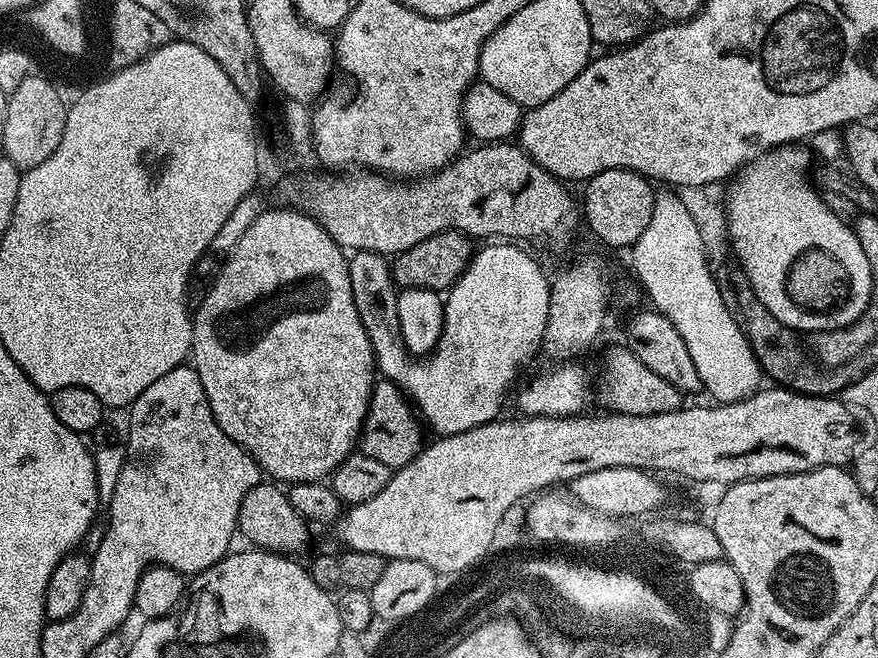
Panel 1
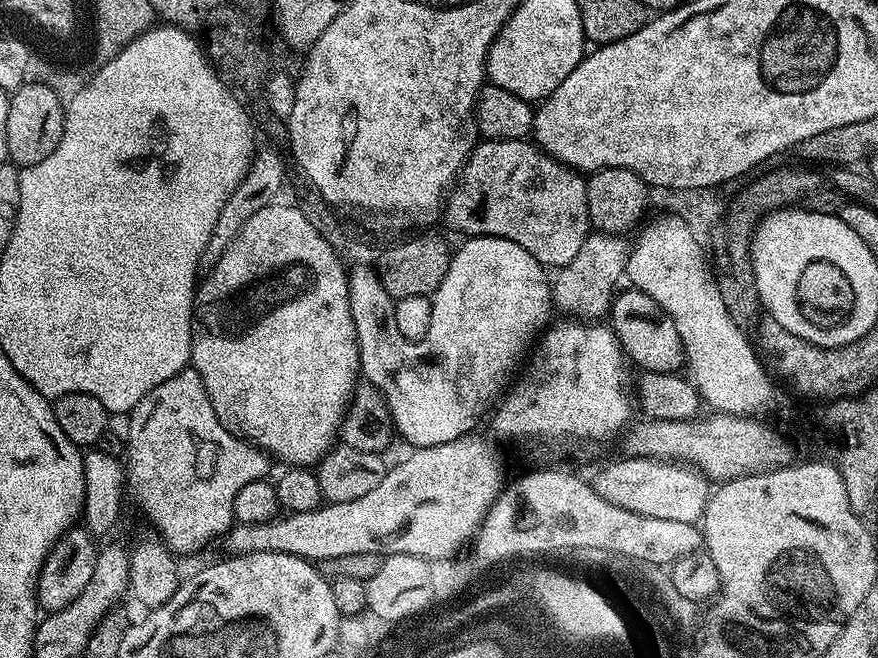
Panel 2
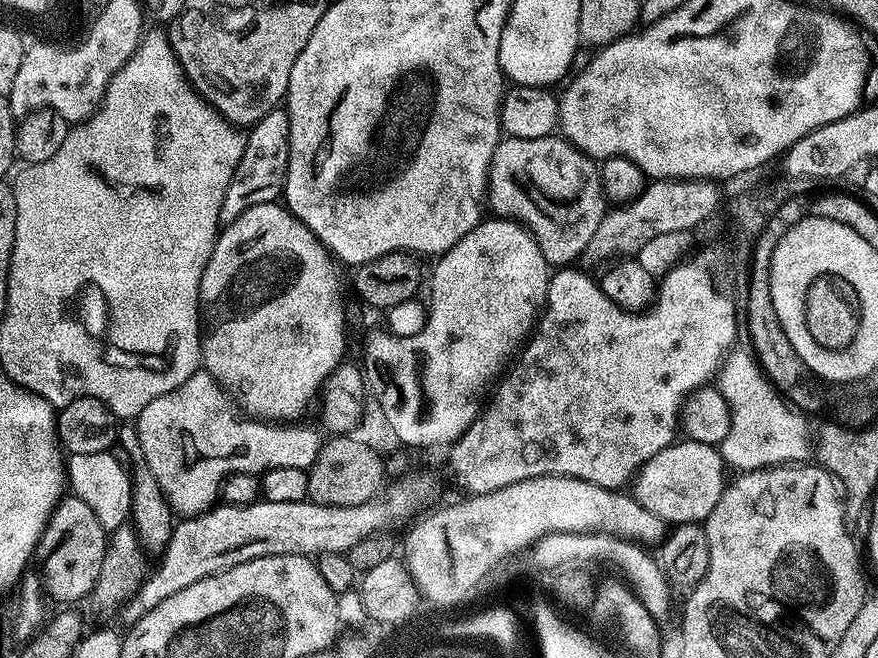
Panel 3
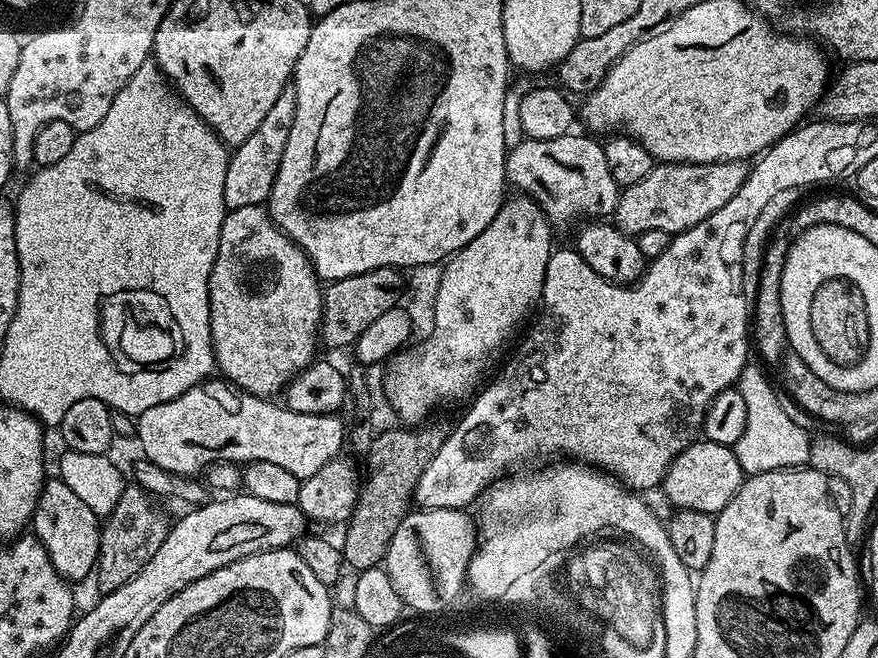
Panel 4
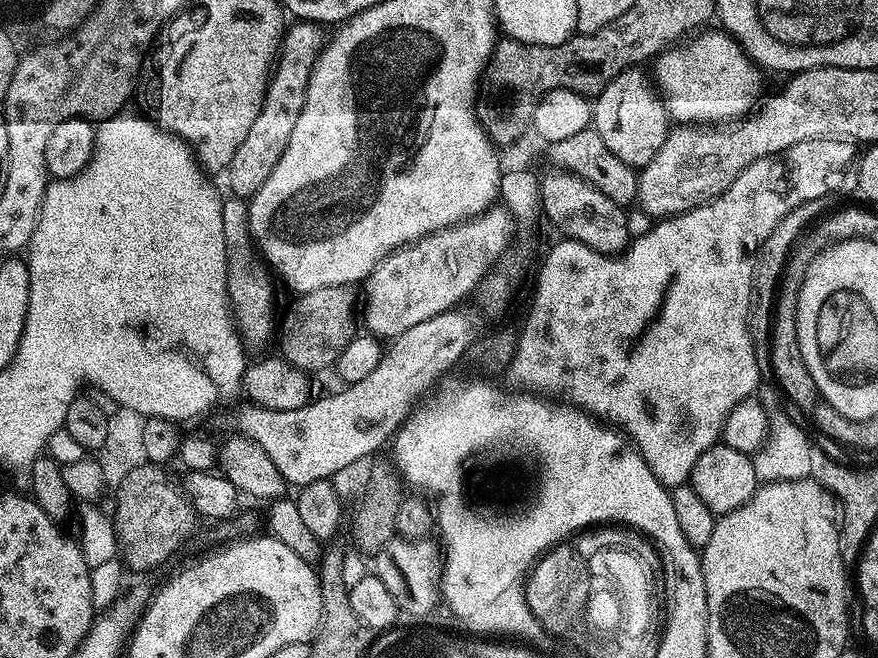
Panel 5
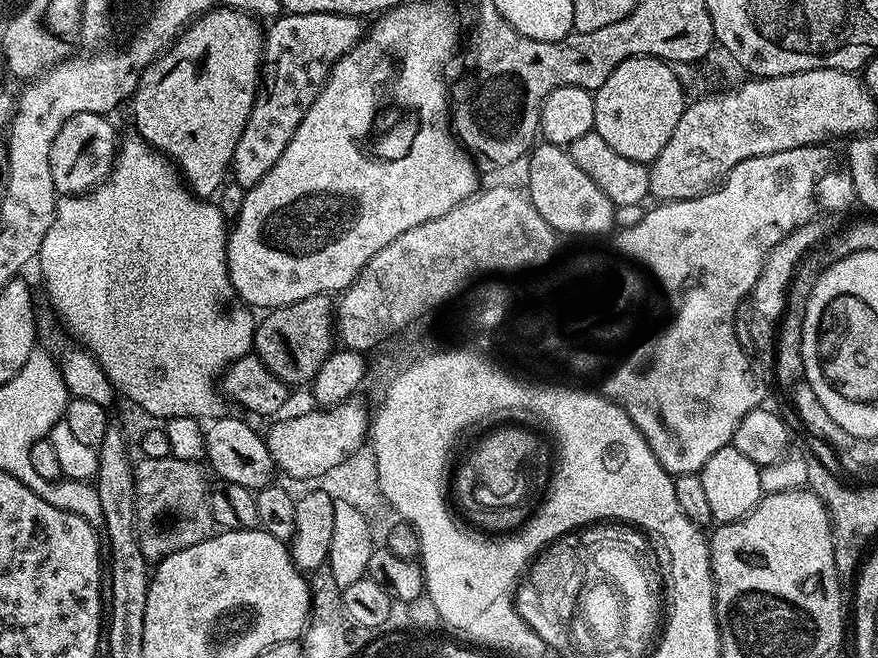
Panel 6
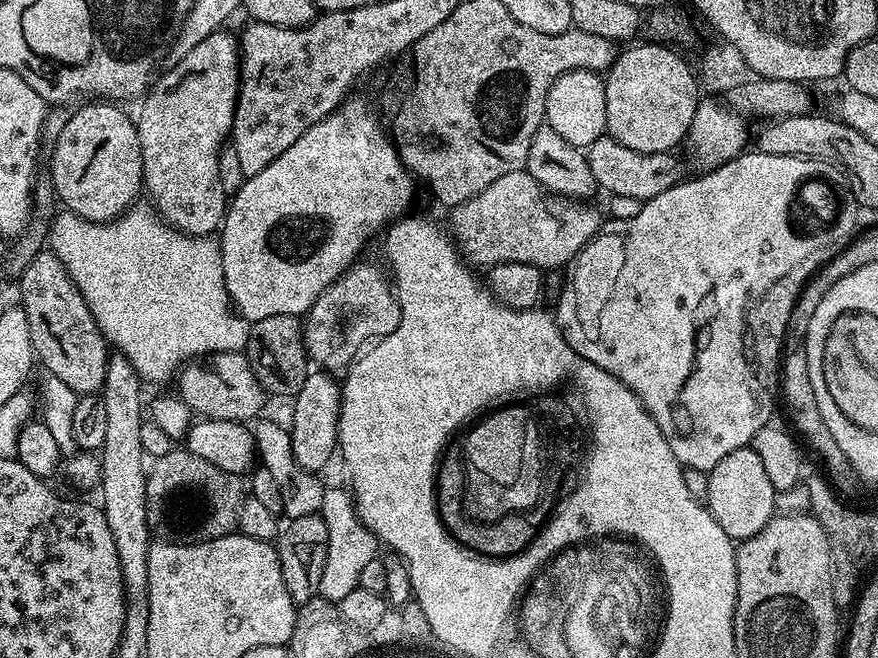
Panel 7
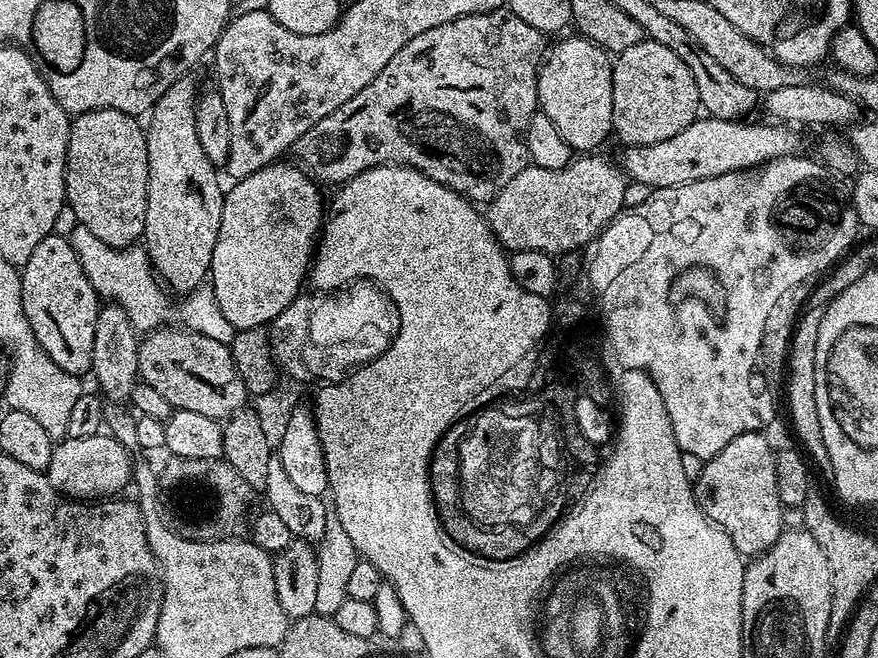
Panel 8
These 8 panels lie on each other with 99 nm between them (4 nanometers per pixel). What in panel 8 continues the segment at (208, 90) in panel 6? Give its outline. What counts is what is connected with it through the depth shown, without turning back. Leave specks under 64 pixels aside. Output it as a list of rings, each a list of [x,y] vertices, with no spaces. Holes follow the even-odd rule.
[[[188,78],[175,80],[161,96],[155,97],[146,120],[148,137],[148,197],[146,198],[146,222],[142,237],[143,247],[152,261],[159,279],[169,289],[184,288],[192,290],[205,283],[212,267],[214,242],[218,226],[222,222],[222,206],[226,195],[220,189],[218,170],[202,151],[196,129],[196,101],[198,91]]]

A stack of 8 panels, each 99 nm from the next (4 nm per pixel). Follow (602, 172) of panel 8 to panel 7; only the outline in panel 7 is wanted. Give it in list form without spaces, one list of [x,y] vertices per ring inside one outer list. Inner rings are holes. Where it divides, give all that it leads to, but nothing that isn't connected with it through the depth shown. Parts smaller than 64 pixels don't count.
[[[527,170],[502,174],[502,178],[498,178],[498,182],[490,182],[490,186],[482,190],[482,194],[451,209],[450,235],[461,257],[472,266],[477,266],[476,264],[491,266],[502,262],[530,262],[541,270],[563,269],[571,264],[573,258],[596,237],[596,231],[600,229],[602,212],[600,216],[599,210],[591,208],[588,204],[591,203],[581,202],[576,198],[553,196]]]

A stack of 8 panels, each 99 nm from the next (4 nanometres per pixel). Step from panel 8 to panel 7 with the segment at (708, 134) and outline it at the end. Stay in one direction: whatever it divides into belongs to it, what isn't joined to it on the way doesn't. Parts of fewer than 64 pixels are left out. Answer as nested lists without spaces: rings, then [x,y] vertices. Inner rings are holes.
[[[607,134],[597,138],[586,150],[586,155],[597,189],[608,196],[646,201],[670,190],[686,176],[685,161],[680,161],[675,151],[642,154],[638,150],[630,150],[630,146],[622,146],[622,142]]]

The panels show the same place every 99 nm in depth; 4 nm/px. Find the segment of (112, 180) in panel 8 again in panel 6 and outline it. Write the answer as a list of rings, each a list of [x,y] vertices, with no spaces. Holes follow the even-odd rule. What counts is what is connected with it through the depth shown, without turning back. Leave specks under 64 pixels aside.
[[[74,114],[74,118],[70,118],[58,130],[58,134],[50,146],[50,175],[54,177],[54,186],[61,197],[85,195],[108,175],[118,151],[116,128],[108,120],[111,119],[107,115]]]

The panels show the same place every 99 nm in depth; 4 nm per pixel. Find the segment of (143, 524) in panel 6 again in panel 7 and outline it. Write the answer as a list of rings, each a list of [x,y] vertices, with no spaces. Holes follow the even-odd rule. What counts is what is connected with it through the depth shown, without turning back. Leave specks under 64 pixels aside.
[[[173,450],[167,452],[165,456],[155,457],[151,461],[150,467],[147,469],[148,480],[152,484],[152,492],[168,492],[168,488],[172,488],[172,484],[192,484],[192,488],[202,488],[205,492],[212,492],[212,508],[216,508],[216,512],[212,512],[212,520],[208,520],[208,524],[204,524],[204,536],[208,540],[214,538],[222,538],[223,536],[233,535],[237,531],[236,519],[240,513],[240,502],[246,495],[246,488],[242,483],[241,477],[230,474],[226,470],[218,470],[218,466],[210,466],[210,462],[206,462],[206,458],[198,458],[194,453],[187,450]]]

